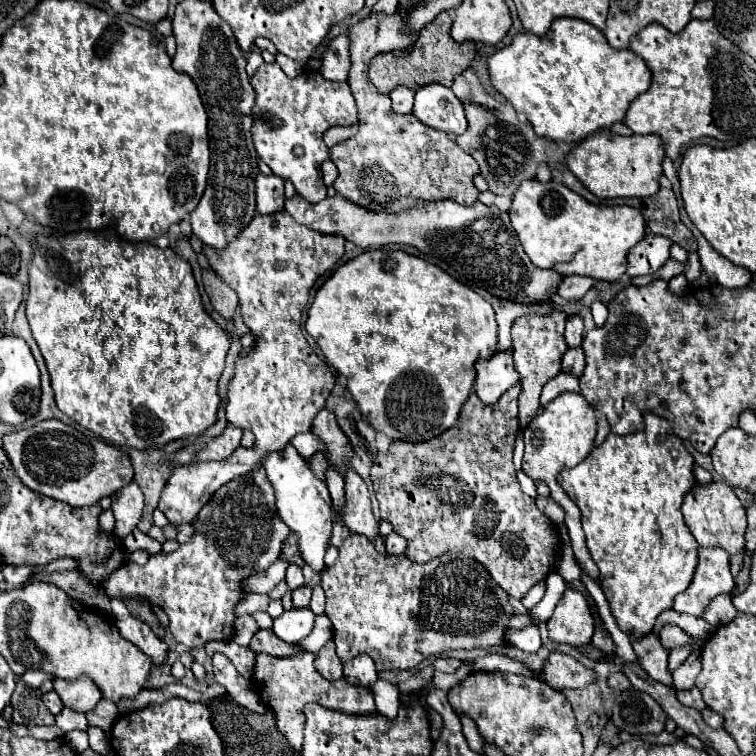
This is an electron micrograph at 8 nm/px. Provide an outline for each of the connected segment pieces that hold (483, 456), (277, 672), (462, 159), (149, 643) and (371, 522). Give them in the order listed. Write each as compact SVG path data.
M512 386L500 402L486 406L472 392L462 406L456 426L444 434L420 444L398 440L390 444L388 452L380 452L374 458L372 482L380 502L380 514L384 520L392 522L394 532L408 540L406 556L412 562L426 564L444 552L462 552L486 566L494 582L512 598L520 600L534 584L556 570L556 562L560 560L560 536L556 526L540 514L534 500L520 490L516 480L512 454L518 432L518 394L520 386Z
M304 652L298 656L290 658L274 658L268 654L256 654L256 668L254 668L254 678L252 678L254 690L260 694L262 702L268 704L276 718L278 718L278 730L288 738L288 742L300 750L302 740L304 740L304 706L308 702L316 702L324 708L330 710L342 710L348 714L372 714L376 712L374 706L374 694L370 688L362 690L360 686L352 686L346 682L346 678L340 678L336 682L326 680L320 676L314 668L314 654Z
M370 14L350 28L350 40L350 90L356 98L360 130L354 138L330 148L330 160L340 172L334 182L336 192L358 206L386 214L400 214L414 208L418 202L438 200L454 200L462 206L472 206L480 194L474 186L474 176L480 174L478 162L446 132L424 126L412 114L396 114L390 108L390 98L380 94L368 80L368 64L374 56L412 46L412 38L402 32L402 20Z
M112 598L112 620L116 624L116 628L120 630L120 634L134 642L144 654L148 654L152 658L154 664L162 664L164 658L166 658L166 652L168 652L168 646L164 640L160 640L152 628L148 624L144 624L142 620L134 618L126 604L120 602L118 598Z
M346 470L346 506L342 522L351 533L364 534L368 538L378 538L378 520L372 514L370 494L364 480L354 472Z

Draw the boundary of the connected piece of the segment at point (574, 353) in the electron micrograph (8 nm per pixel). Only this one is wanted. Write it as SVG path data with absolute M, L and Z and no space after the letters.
M570 348L566 350L566 354L562 356L562 372L574 372L576 376L582 374L584 370L584 352L582 348Z

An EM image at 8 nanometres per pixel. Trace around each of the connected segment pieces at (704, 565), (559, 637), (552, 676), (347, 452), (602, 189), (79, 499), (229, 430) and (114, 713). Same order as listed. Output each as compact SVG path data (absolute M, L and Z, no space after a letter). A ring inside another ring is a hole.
M698 548L698 568L694 574L694 582L686 592L678 594L672 610L680 614L690 614L700 618L708 604L724 592L732 592L734 580L730 574L730 560L724 550L708 550Z
M566 588L546 626L552 642L570 644L574 648L588 646L594 636L594 618L588 602L574 588Z
M554 650L544 664L544 680L554 690L564 688L584 688L596 682L596 672L586 668L574 656L568 656L560 650Z
M322 408L314 416L310 432L316 434L324 444L324 450L316 452L308 460L308 466L310 470L314 470L316 478L322 478L322 482L326 482L328 468L336 468L342 474L342 470L346 470L348 466L348 460L354 456L354 448L350 448L350 442L346 442L346 434L342 434L342 428L338 426L334 414Z
M600 130L598 134L586 138L580 142L570 154L568 154L568 166L578 176L578 180L598 198L648 198L658 192L660 176L662 176L662 162L666 158L662 140L658 134L646 134L646 136L616 136L610 130Z
M44 420L30 428L4 436L4 450L14 466L16 476L44 496L62 500L70 506L92 506L100 498L128 486L134 478L130 458L114 446L88 436L60 420Z
M228 424L224 434L214 438L198 456L198 460L222 460L226 456L230 456L238 446L240 446L240 438L242 438L242 430Z
M100 700L98 706L86 714L88 724L100 726L106 734L110 734L110 730L114 726L114 722L118 720L118 716L120 716L118 706L114 702L110 702L110 700Z

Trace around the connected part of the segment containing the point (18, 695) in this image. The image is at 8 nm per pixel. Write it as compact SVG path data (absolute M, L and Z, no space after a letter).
M18 682L14 694L12 694L12 706L14 714L12 720L16 724L38 724L38 726L50 726L54 724L54 716L50 710L46 710L46 704L40 700L40 690L28 688L22 682Z

